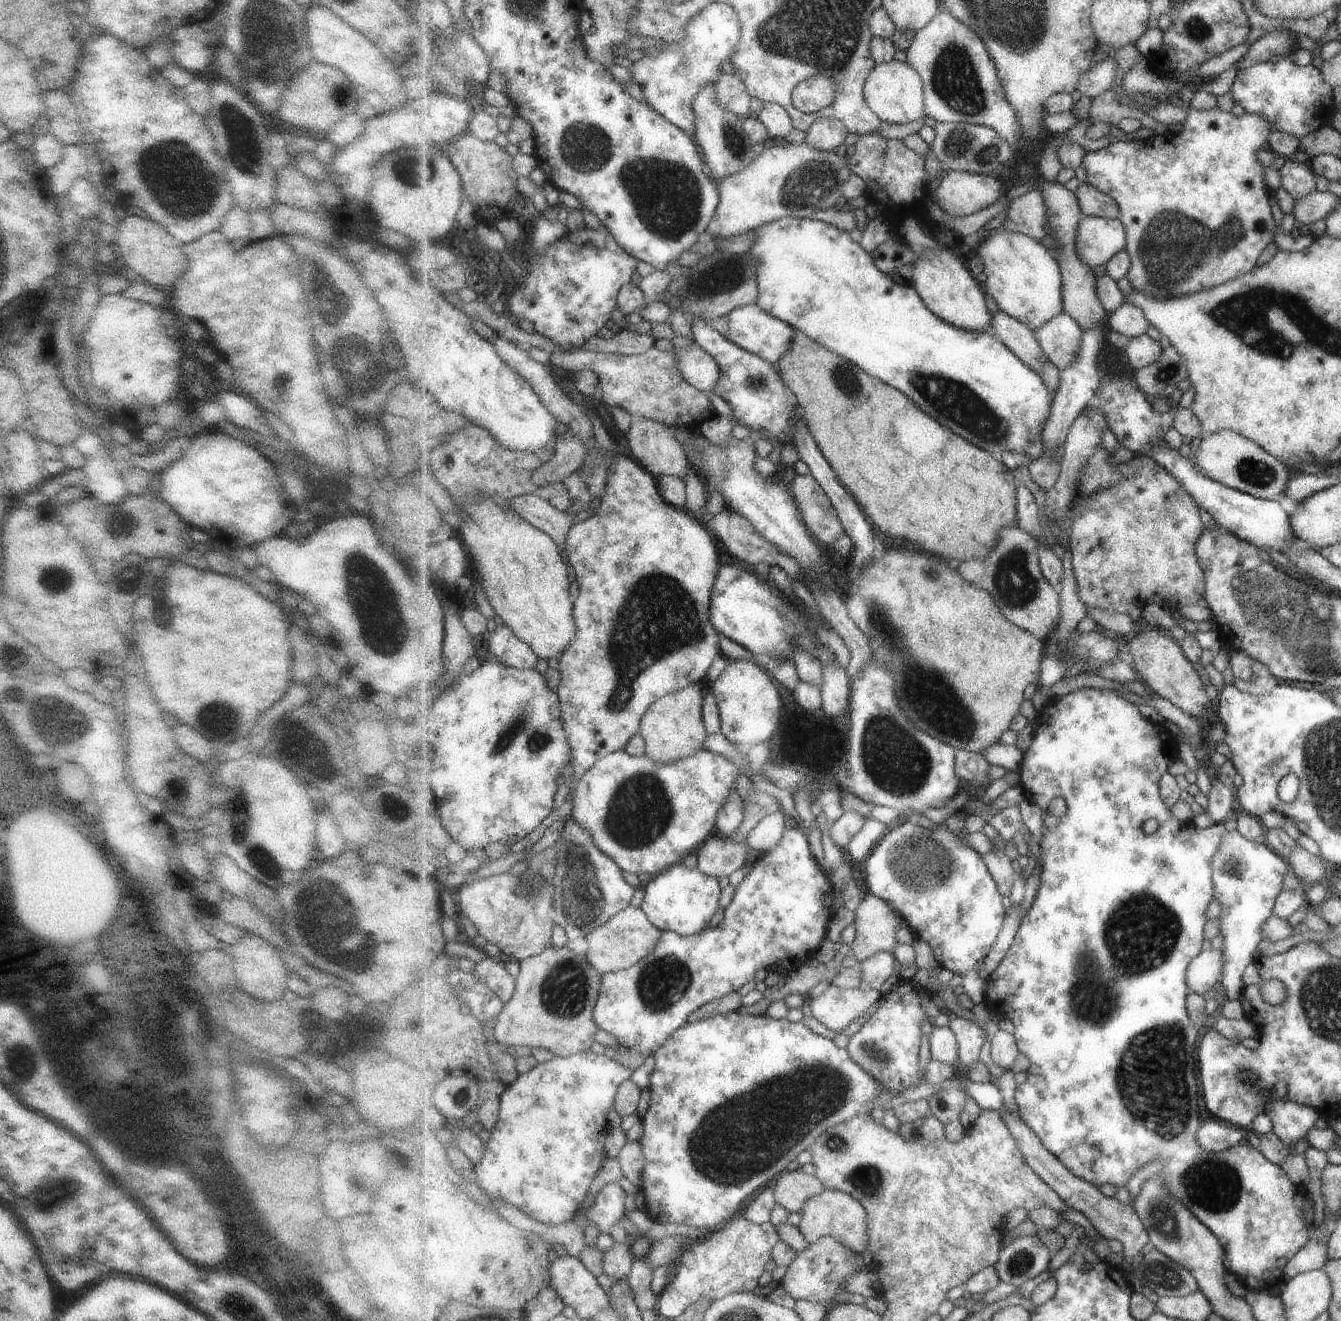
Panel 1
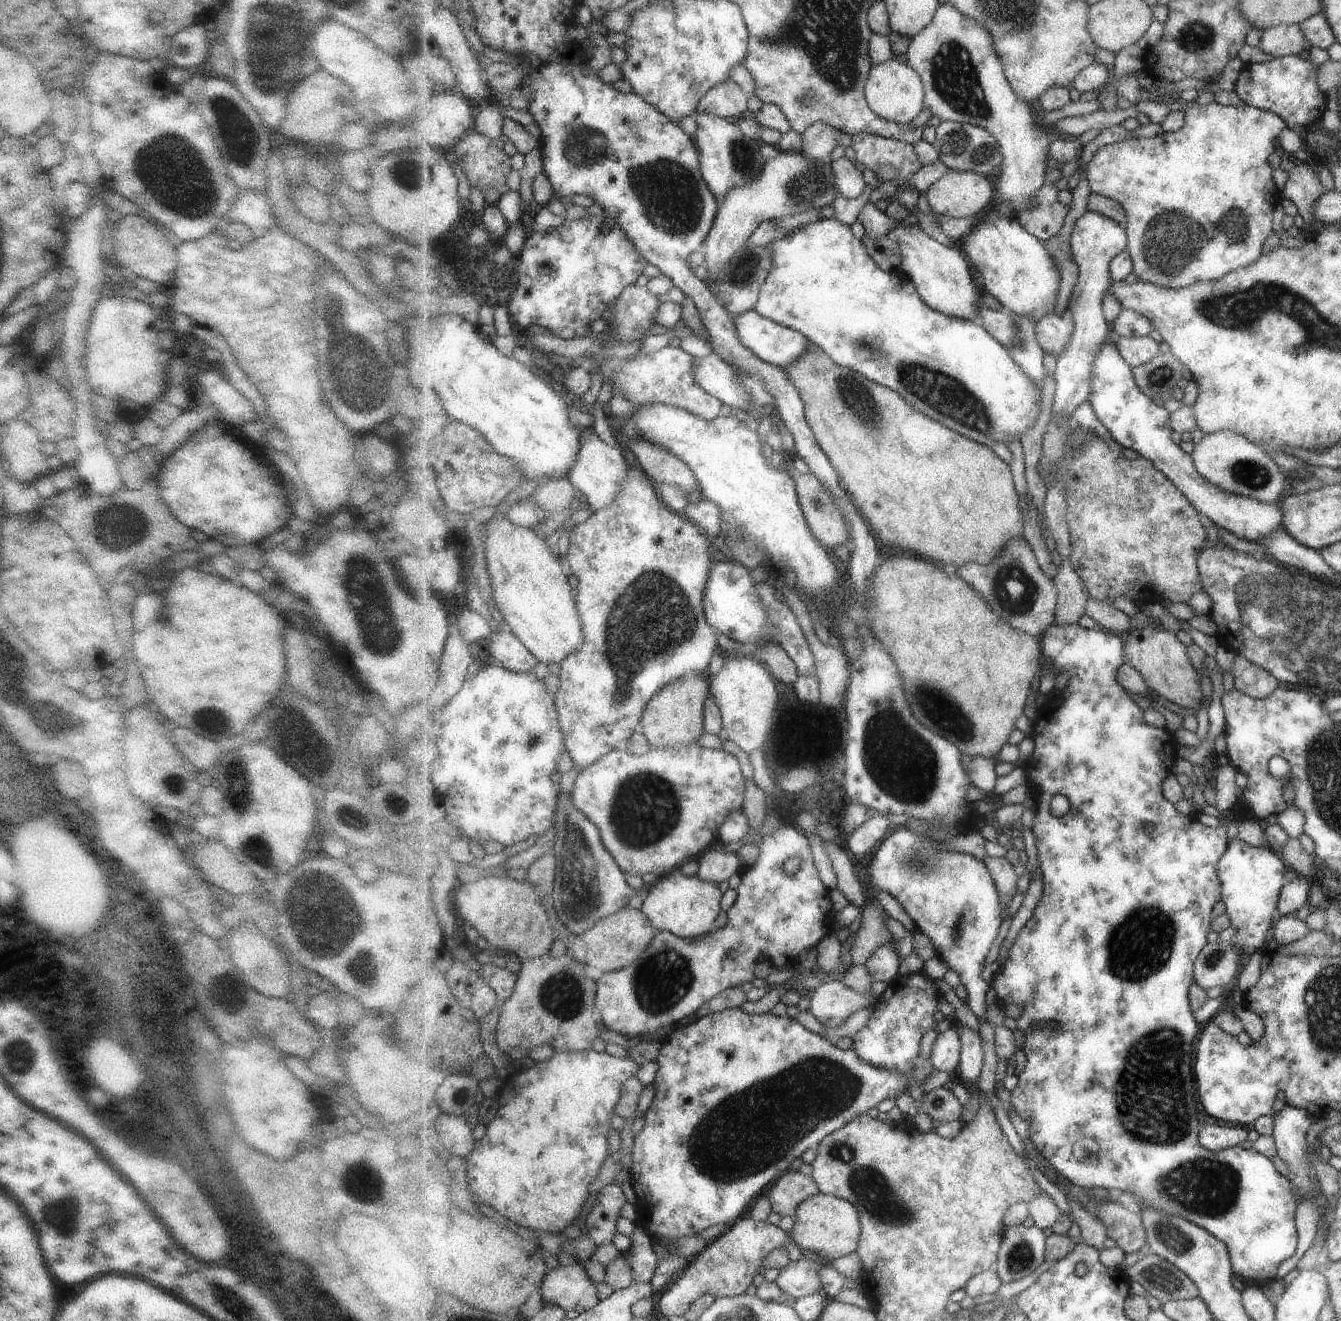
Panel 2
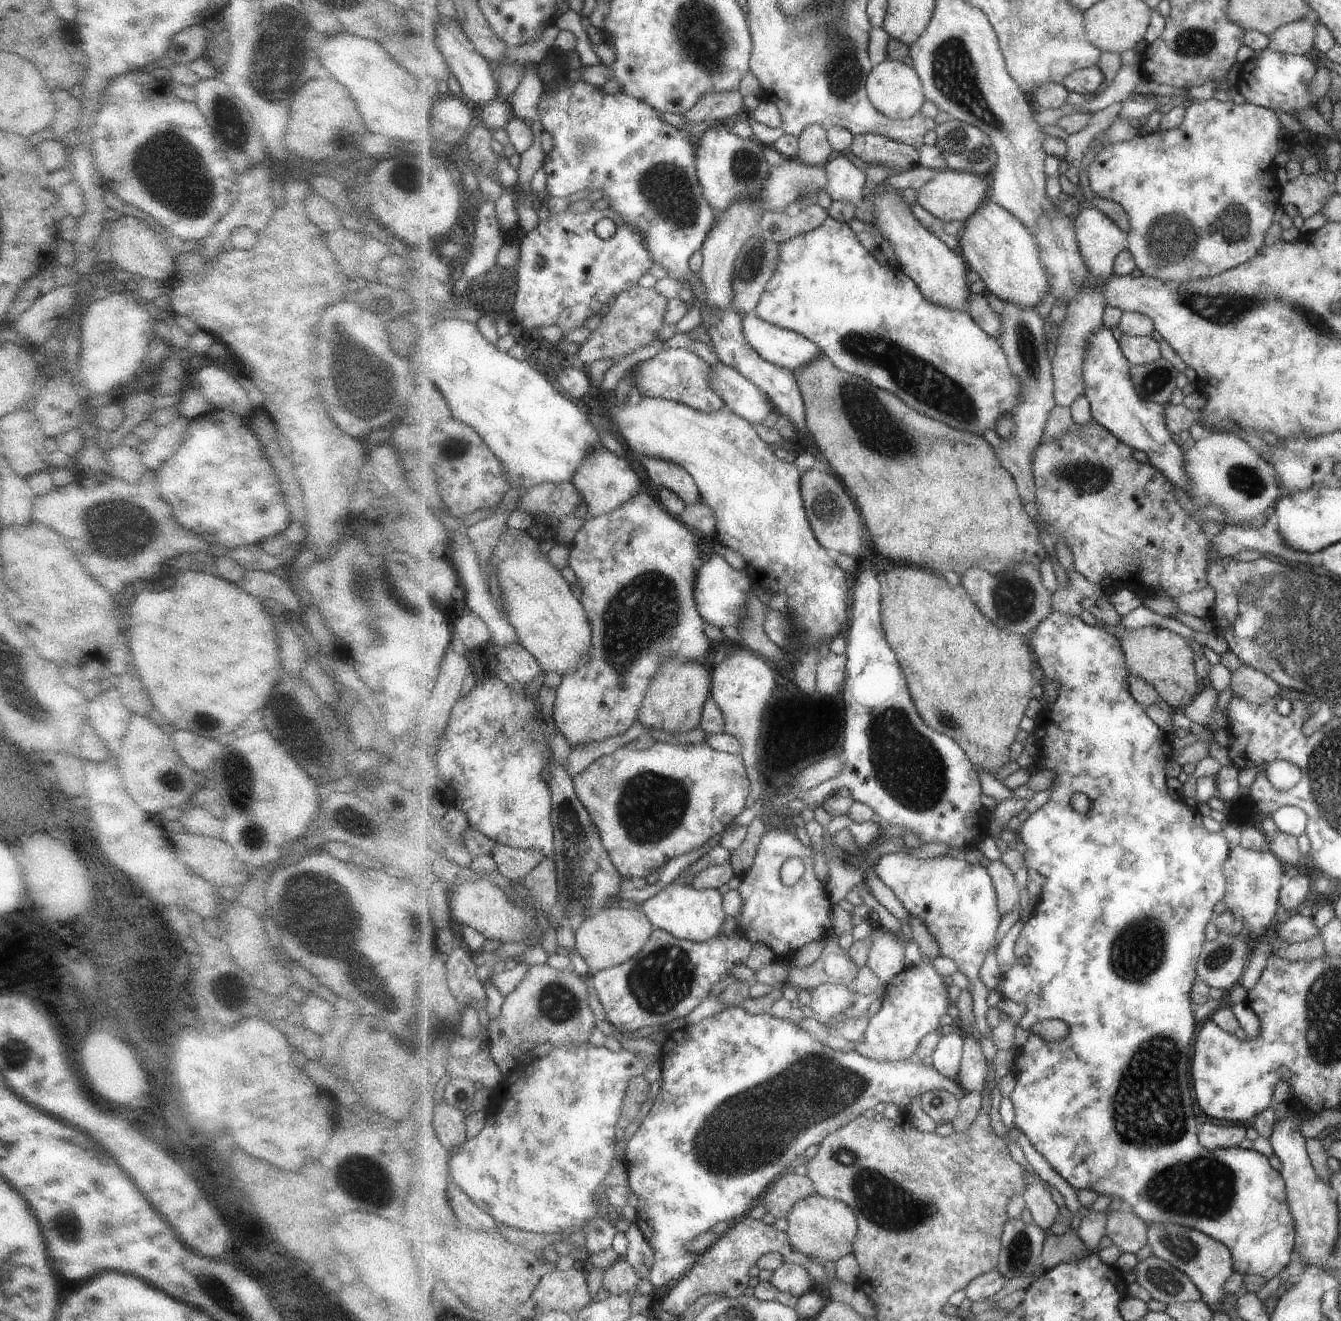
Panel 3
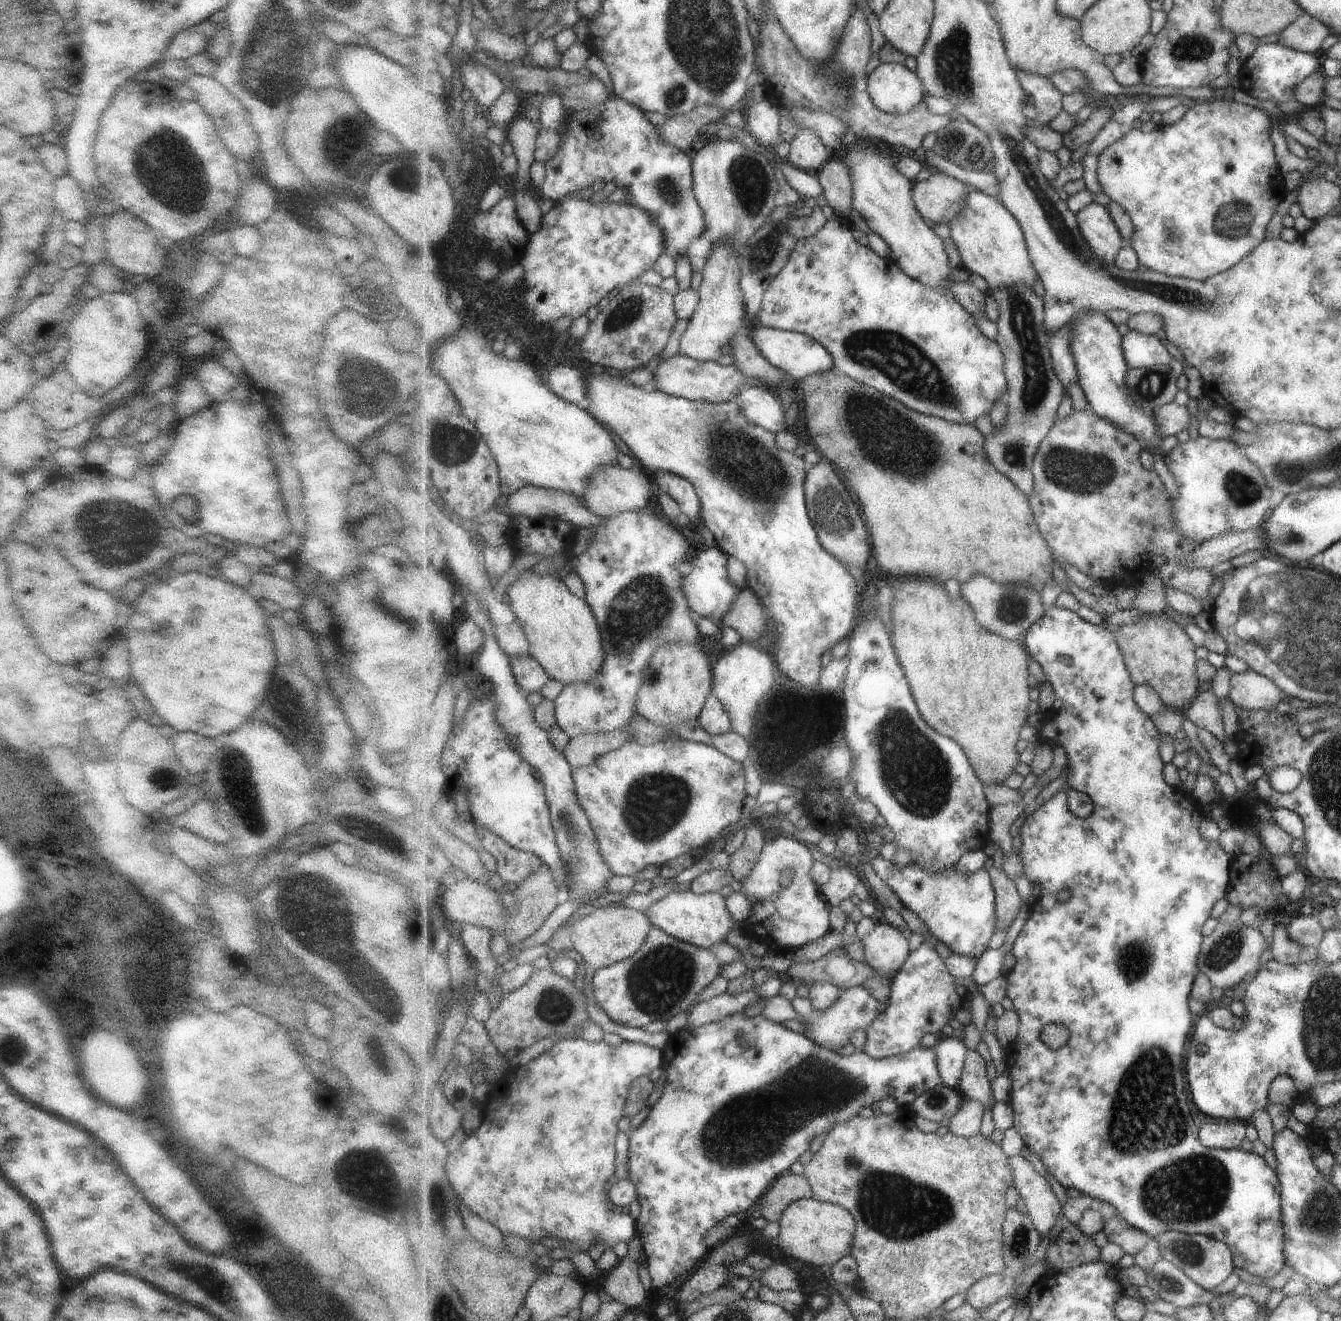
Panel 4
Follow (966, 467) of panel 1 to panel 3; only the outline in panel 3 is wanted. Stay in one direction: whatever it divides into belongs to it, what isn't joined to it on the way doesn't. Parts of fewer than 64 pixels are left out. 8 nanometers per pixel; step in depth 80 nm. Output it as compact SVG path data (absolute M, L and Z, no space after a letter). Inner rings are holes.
M823 353L820 354L819 359L812 360L808 366L797 368L793 372L802 390L806 404L806 423L818 452L828 460L831 471L841 476L848 492L857 500L858 507L861 508L862 515L865 517L868 541L871 543L871 547L874 547L882 556L893 560L895 564L899 562L899 564L913 564L915 567L923 566L923 568L929 568L939 574L945 574L947 570L955 570L955 572L963 574L971 566L979 566L979 568L996 575L1001 575L1002 572L1008 571L1019 563L1031 563L1038 567L1047 558L1047 550L1039 538L1037 519L1031 518L1025 510L1015 478L1003 466L994 446L989 444L983 435L953 428L943 421L919 412L909 406L900 396L877 388L876 385L871 384L863 377L837 368L837 365L833 364L833 361Z

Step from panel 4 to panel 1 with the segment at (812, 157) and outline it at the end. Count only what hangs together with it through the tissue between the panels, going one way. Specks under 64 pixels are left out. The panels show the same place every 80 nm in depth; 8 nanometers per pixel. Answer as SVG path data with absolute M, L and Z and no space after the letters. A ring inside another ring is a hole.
M819 119L808 128L804 141L822 151L831 151L845 144L850 135L848 128L837 119Z

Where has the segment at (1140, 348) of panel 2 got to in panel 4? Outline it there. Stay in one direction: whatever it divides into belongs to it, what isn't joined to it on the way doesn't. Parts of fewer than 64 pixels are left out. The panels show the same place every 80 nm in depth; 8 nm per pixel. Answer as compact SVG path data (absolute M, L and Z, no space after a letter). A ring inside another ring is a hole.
M1134 330L1124 334L1122 347L1131 370L1137 367L1153 368L1158 364L1169 365L1173 358L1169 354L1172 347L1166 340L1159 340L1155 335L1146 335Z

